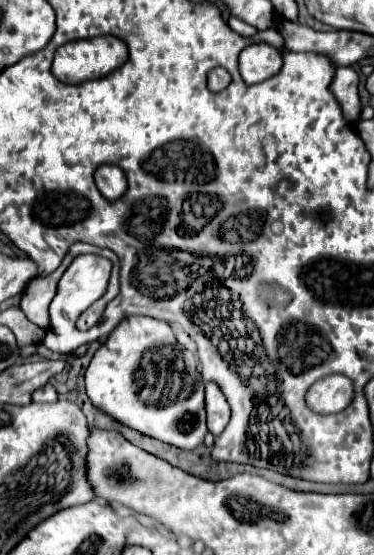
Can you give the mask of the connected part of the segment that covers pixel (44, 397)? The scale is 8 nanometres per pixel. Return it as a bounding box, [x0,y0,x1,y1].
[33,385,59,403]

